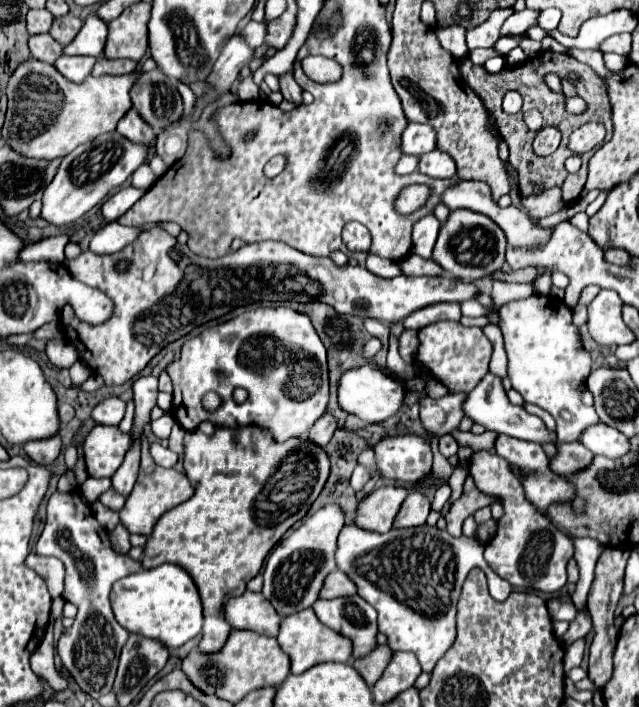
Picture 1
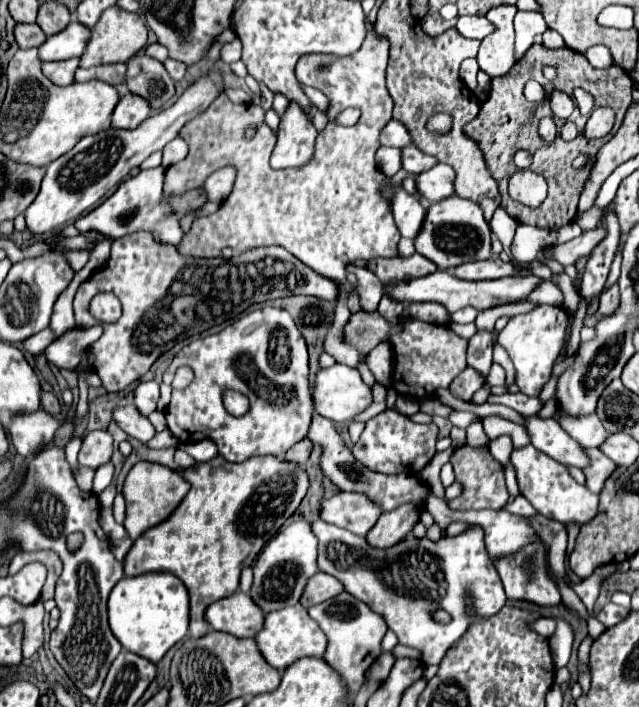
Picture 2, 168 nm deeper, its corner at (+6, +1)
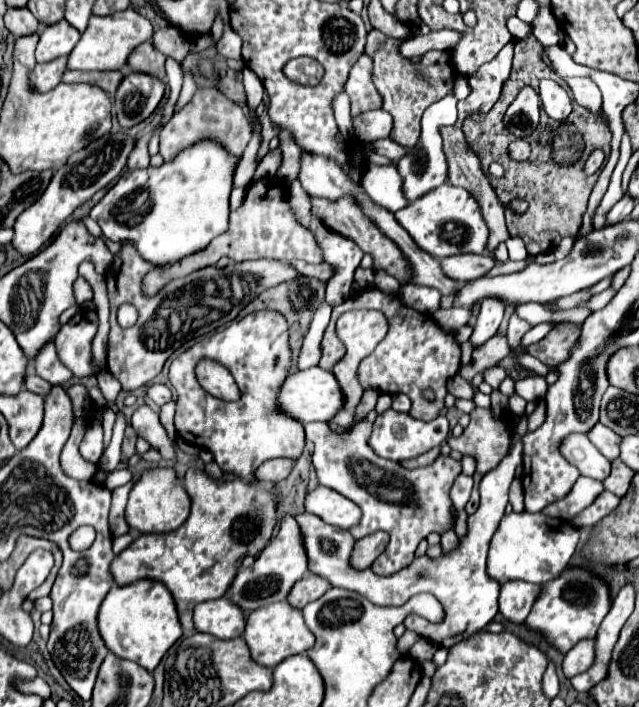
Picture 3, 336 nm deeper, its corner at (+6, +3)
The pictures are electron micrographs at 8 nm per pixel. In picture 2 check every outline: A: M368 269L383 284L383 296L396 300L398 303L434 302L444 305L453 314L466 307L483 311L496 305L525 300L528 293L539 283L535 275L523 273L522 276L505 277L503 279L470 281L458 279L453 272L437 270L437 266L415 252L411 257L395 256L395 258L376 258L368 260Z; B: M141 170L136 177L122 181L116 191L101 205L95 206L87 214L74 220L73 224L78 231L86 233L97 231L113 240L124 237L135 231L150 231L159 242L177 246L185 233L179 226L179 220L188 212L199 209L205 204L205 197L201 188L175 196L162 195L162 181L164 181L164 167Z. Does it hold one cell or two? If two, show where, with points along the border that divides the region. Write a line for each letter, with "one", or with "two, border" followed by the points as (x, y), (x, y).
A: two, border (437, 270), (407, 280), (389, 280), (383, 284)
B: one

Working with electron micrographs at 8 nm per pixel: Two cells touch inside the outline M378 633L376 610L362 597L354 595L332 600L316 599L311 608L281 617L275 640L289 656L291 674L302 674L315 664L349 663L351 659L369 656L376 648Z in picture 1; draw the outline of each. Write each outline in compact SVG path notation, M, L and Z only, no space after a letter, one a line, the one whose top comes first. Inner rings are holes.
M359 595L316 599L312 609L321 624L351 640L353 659L365 658L376 648L379 633L377 613Z
M305 608L304 611L281 617L278 637L275 637L283 652L289 656L291 674L307 672L315 664L324 662L349 663L352 657L352 643L349 638L339 632L333 632L328 626L320 623L314 609Z

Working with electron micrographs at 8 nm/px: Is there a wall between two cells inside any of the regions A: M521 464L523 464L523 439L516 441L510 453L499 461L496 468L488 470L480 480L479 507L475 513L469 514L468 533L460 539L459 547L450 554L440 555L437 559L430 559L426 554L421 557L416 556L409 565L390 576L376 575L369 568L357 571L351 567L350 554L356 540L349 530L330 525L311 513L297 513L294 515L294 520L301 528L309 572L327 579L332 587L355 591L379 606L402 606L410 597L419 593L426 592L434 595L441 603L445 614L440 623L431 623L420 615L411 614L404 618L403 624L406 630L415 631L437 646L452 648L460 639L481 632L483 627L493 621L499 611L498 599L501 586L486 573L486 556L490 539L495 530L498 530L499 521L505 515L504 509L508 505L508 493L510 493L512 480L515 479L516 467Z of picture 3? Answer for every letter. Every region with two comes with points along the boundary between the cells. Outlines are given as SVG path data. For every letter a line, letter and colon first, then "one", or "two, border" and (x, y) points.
A: one

